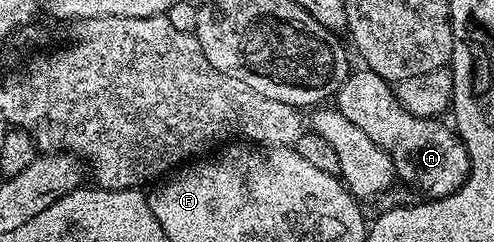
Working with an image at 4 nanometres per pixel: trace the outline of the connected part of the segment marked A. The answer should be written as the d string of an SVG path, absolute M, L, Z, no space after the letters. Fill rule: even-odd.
M368 68L354 69L343 80L335 95L335 108L355 128L371 136L387 156L391 156L393 173L398 183L417 191L429 200L446 198L465 183L469 175L469 153L461 137L448 121L440 117L415 116L403 108L396 89L386 78Z

